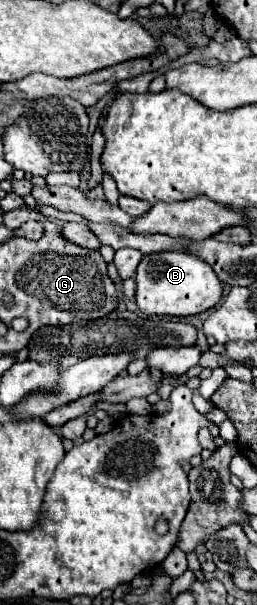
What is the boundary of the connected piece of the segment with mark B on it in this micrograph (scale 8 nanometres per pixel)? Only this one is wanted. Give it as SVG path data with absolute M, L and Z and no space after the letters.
M156 252L142 258L136 270L136 304L148 316L192 316L218 304L222 282L214 270L188 252Z

